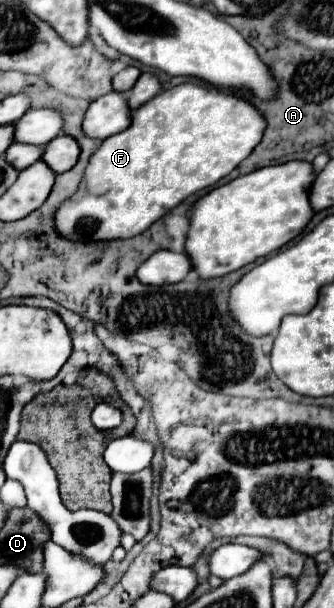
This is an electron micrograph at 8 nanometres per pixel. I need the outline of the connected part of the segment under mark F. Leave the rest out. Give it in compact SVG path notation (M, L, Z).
M179 84L163 90L141 108L131 112L131 126L115 136L109 136L89 158L85 174L77 192L67 198L55 212L55 230L61 238L71 242L91 242L95 228L95 242L133 238L145 232L163 214L183 202L187 196L213 186L227 176L251 150L259 144L265 130L263 116L245 100L201 84Z

